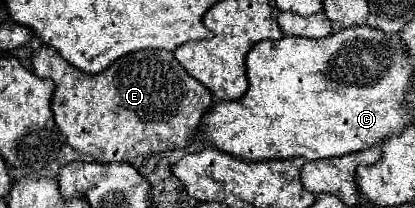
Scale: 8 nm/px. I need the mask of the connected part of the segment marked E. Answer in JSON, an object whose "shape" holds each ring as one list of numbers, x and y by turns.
{"shape":[[42,45,32,53,34,73,38,77,50,77,56,83,56,91,52,97,52,111,56,125,66,135,68,145,72,145,80,153,88,153,102,163,110,161,126,161,136,163,138,159,164,153,170,149,182,149,196,141,202,131,202,119,212,109,212,93,208,87,198,83,186,69,176,61,172,51,136,51,120,57,106,71,98,75,88,75,78,67,72,67,54,47]]}

